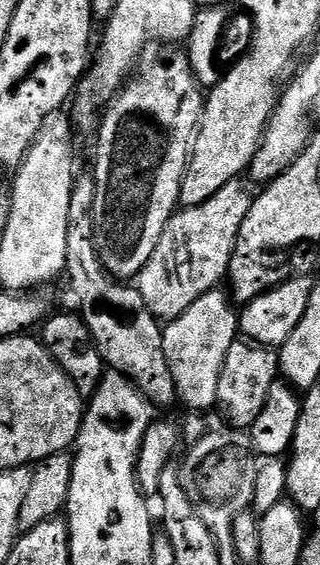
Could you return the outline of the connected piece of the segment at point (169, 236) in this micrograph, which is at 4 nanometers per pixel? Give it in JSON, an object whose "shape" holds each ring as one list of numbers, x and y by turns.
{"shape":[[230,183,215,191,215,195,211,195,202,205,191,205,174,213,155,247,155,255,147,259,135,278,135,288,143,295,143,303,147,303,154,317,165,323,173,321,183,315,183,311,187,311,187,307,191,307,195,299,199,299,204,293,210,293,218,283,226,280,239,227,247,215,250,200,251,193,241,183]]}

